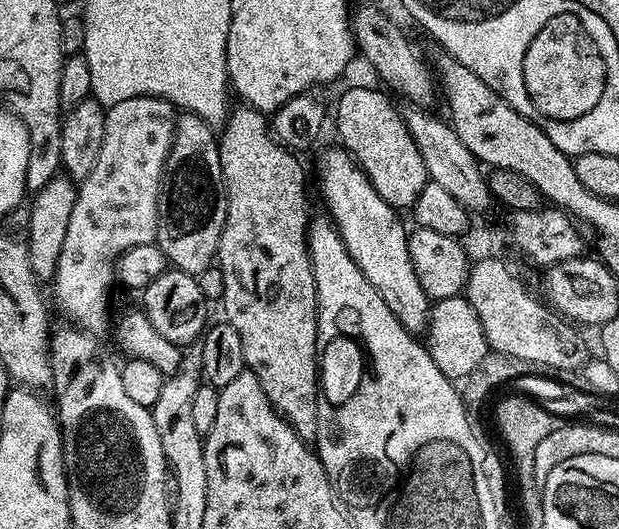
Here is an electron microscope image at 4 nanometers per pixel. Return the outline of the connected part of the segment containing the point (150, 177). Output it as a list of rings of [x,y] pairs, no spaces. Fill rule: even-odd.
[[[135,94],[119,104],[111,103],[109,107],[105,109],[106,130],[102,138],[102,153],[98,156],[96,166],[81,181],[80,195],[71,210],[67,236],[52,279],[54,300],[62,307],[63,314],[71,316],[74,319],[71,321],[94,334],[101,333],[101,328],[106,324],[110,283],[114,284],[116,280],[111,261],[106,261],[102,252],[118,254],[137,244],[149,244],[155,239],[158,227],[156,201],[160,196],[176,123],[175,105],[165,98]]]

